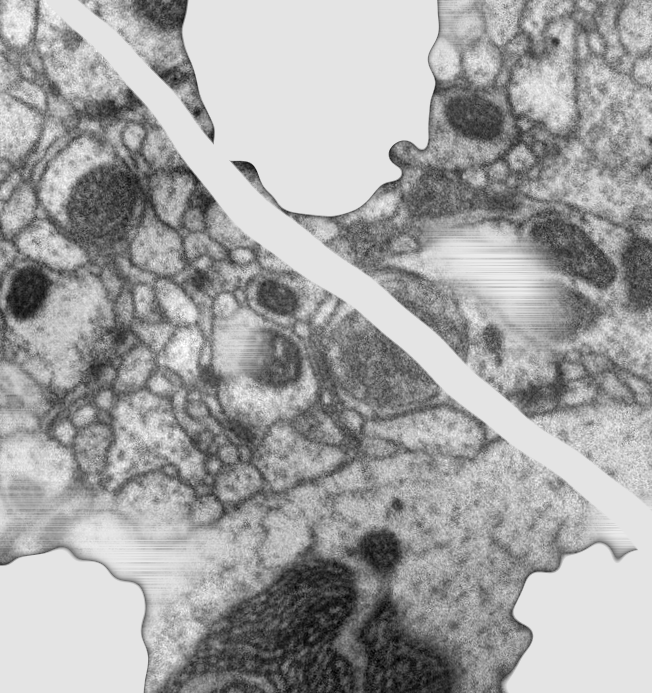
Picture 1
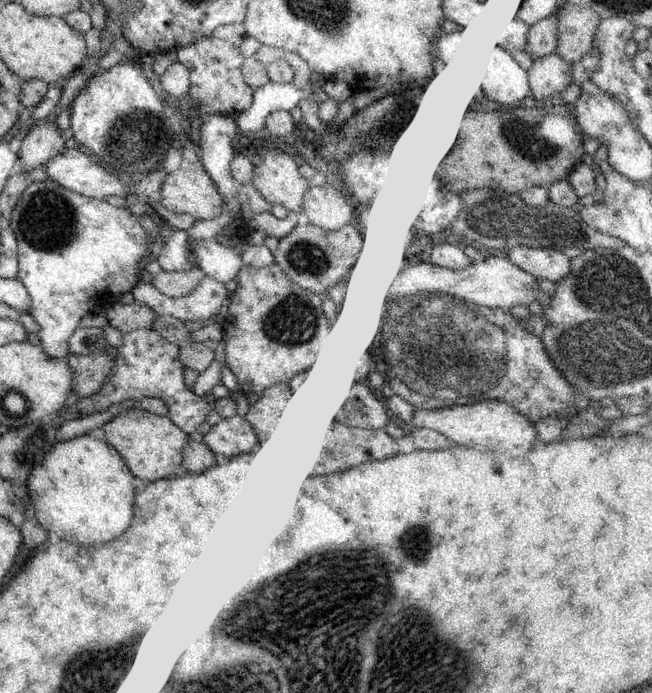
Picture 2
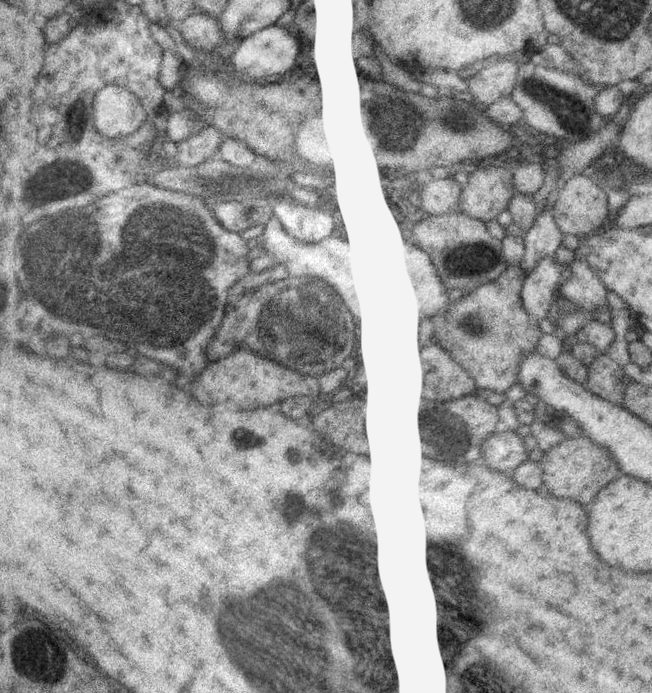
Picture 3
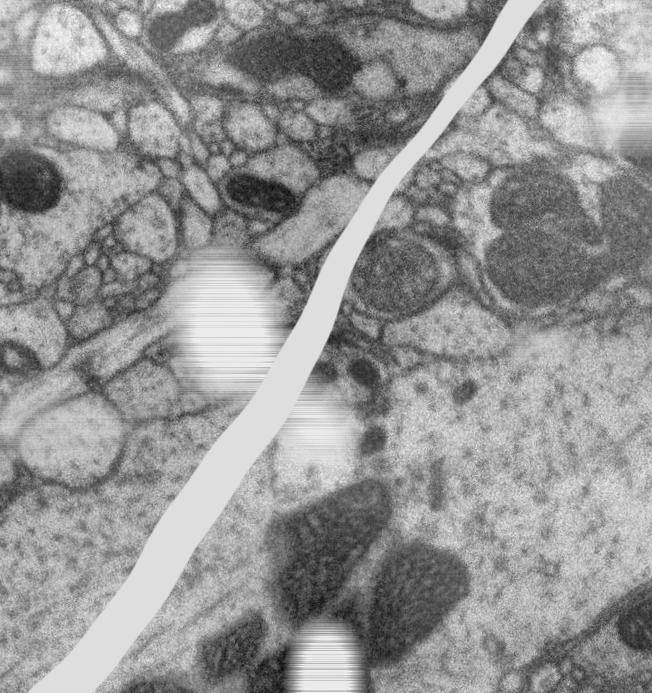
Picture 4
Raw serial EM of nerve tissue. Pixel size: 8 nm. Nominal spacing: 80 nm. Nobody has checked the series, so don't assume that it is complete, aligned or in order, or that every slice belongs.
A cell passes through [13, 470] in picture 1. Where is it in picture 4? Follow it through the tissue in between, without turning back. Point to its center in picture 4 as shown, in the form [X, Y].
[23, 338]

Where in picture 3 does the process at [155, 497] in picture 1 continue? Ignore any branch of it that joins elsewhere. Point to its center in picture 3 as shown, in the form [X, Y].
[579, 469]

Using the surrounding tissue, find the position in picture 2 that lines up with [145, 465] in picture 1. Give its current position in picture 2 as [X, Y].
[132, 398]

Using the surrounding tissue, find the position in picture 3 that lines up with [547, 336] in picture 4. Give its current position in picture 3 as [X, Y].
[145, 377]

